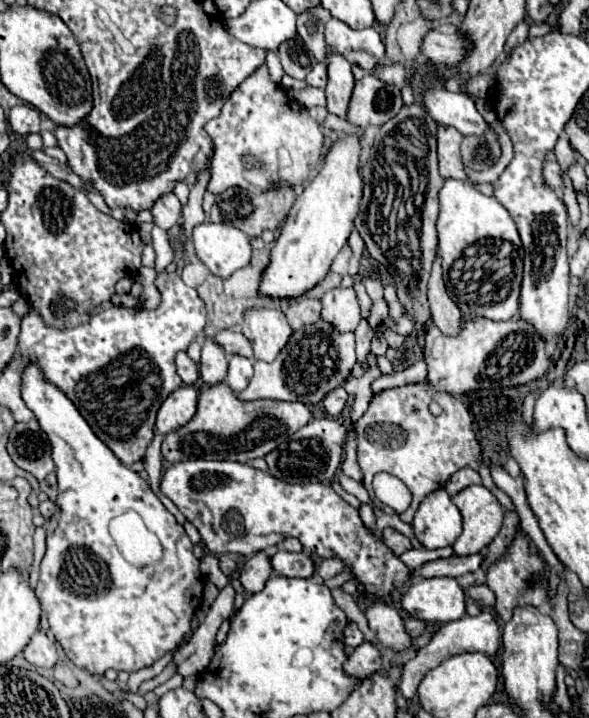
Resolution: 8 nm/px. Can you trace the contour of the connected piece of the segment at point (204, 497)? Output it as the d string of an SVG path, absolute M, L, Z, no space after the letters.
M190 459L172 463L166 467L160 479L160 491L178 507L178 511L198 529L202 543L212 553L238 553L238 555L254 555L270 545L280 543L284 537L300 539L302 547L318 557L340 557L348 567L352 567L358 581L366 587L366 595L370 597L388 597L396 583L410 583L410 569L384 545L382 539L374 537L368 531L358 515L358 511L348 505L336 491L326 483L304 483L290 485L272 475L232 461L206 461L206 459Z

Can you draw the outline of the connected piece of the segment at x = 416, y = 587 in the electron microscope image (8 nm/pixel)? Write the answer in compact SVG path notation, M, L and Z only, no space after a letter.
M454 577L416 579L402 595L402 609L430 623L450 623L464 615L464 591Z

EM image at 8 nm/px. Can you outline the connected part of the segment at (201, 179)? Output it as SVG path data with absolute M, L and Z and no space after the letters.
M202 171L198 175L198 183L190 189L190 199L182 207L182 219L184 219L184 235L192 233L192 229L200 223L204 223L204 211L202 211L202 195L206 191L210 179L210 171Z

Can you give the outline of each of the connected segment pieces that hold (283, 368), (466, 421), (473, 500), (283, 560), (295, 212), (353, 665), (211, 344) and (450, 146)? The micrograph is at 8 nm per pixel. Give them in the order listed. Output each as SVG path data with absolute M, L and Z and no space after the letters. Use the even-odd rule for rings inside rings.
M318 323L318 335L310 327L294 331L284 351L272 361L254 361L254 377L250 385L238 393L242 401L254 399L278 399L278 401L300 401L304 405L320 403L330 391L340 387L356 363L354 333L338 333L330 323Z
M430 383L424 385L404 385L380 391L372 397L366 413L356 421L358 433L358 465L364 473L364 487L370 493L370 499L384 513L394 515L394 509L380 503L372 489L372 477L378 471L386 471L398 477L412 493L410 507L400 513L404 523L412 523L416 509L422 499L436 489L442 489L452 473L462 467L478 469L478 439L472 429L472 417L468 407L448 391L440 391ZM432 399L438 399L442 405L440 415L432 415L428 405Z
M472 485L452 497L462 513L462 535L452 545L456 555L480 553L500 531L504 509L484 485Z
M278 551L272 557L272 567L276 575L284 575L284 577L314 577L316 575L316 565L306 551L300 551L300 553Z
M346 135L344 139L336 139L332 143L320 173L308 185L304 185L280 229L280 235L270 253L270 263L258 287L262 295L298 297L324 279L334 257L346 245L346 239L354 229L354 219L360 211L364 189L358 169L360 153L362 147L358 135Z
M368 641L362 643L360 647L356 647L354 653L344 663L344 671L348 671L348 675L352 675L352 679L360 679L360 681L380 669L382 669L380 651Z
M204 337L202 343L202 361L200 361L200 379L206 385L214 385L226 377L228 357L226 351L216 343L214 337Z
M438 125L438 165L440 165L440 175L444 179L466 179L464 173L464 163L460 157L460 143L462 135L454 127Z

